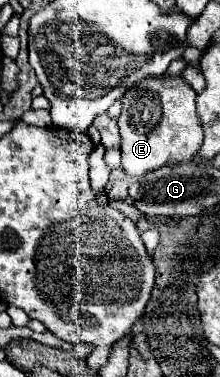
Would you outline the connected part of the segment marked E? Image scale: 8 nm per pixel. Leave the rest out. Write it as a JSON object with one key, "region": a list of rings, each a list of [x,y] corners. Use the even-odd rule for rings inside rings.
{"region":[[[181,75],[175,77],[151,77],[131,87],[123,97],[123,111],[119,115],[119,135],[121,135],[121,167],[127,175],[145,175],[169,163],[191,161],[203,145],[203,127],[195,111],[197,93],[185,85]]]}

